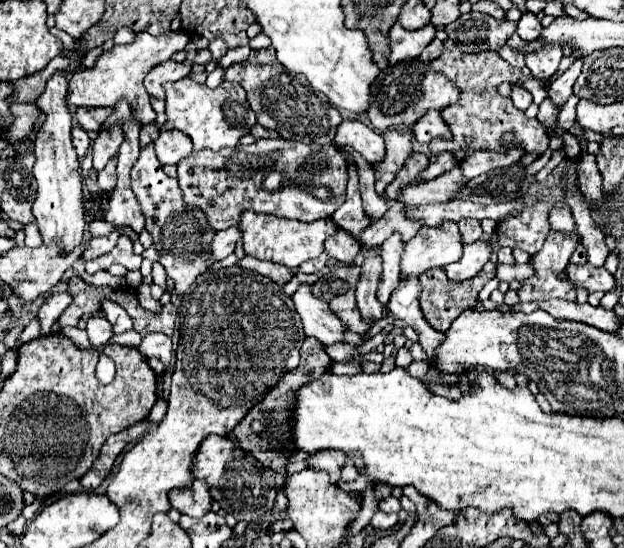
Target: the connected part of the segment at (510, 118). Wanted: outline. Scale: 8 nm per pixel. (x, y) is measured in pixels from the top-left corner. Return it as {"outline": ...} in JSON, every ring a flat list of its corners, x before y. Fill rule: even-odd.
{"outline":[[452,39,444,41,444,51,440,57,428,63,428,69,438,71,446,75,458,89,460,99,454,105,448,105,440,111,444,123,450,127,448,137,432,139,430,151,432,155,450,151,456,159,464,159,480,149,490,149,496,153,508,153,512,147,522,147,524,153,544,153,544,125,538,119,528,119,524,111,518,111,510,97,500,97,496,87,503,82,516,84,515,79,520,77,520,69,506,63,502,57,498,57,494,51,480,51,480,53,462,53,458,45],[462,83,462,87,458,85],[514,133,514,143,500,145,500,135]]}

